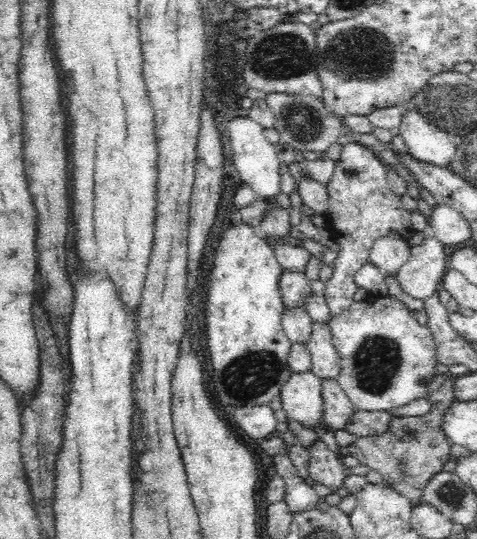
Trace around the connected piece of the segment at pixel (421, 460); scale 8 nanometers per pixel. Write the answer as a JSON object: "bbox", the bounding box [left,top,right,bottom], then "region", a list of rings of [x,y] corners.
{"bbox":[348,373,456,508],"region":[[[449,373],[434,375],[430,381],[431,409],[421,416],[393,416],[389,427],[381,435],[357,436],[353,443],[348,445],[349,454],[356,457],[361,465],[383,476],[387,486],[403,495],[414,508],[422,503],[422,491],[427,482],[437,473],[441,473],[443,464],[451,460],[450,439],[442,430],[443,414],[456,400],[454,398],[455,376]]]}

